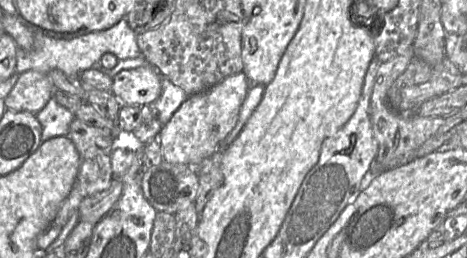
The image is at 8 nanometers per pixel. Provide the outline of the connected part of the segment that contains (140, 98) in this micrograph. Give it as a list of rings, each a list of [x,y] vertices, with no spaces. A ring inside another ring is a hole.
[[[151,65],[122,70],[113,77],[112,94],[122,105],[140,106],[143,120],[157,118],[153,103],[162,92],[161,74]]]

